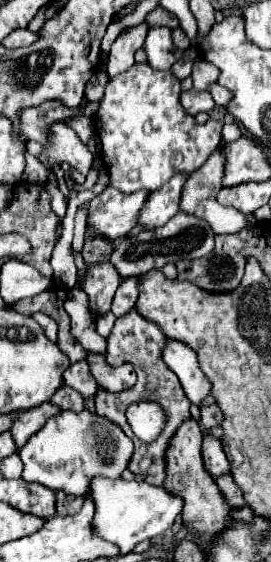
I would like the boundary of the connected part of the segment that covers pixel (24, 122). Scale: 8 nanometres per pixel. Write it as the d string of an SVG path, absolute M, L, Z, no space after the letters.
M45 101L37 107L27 107L25 111L21 111L21 131L27 139L35 139L35 141L41 141L41 143L49 143L49 123L55 123L55 121L65 121L67 117L75 117L77 115L71 115L73 111L69 107L65 107L61 101Z

